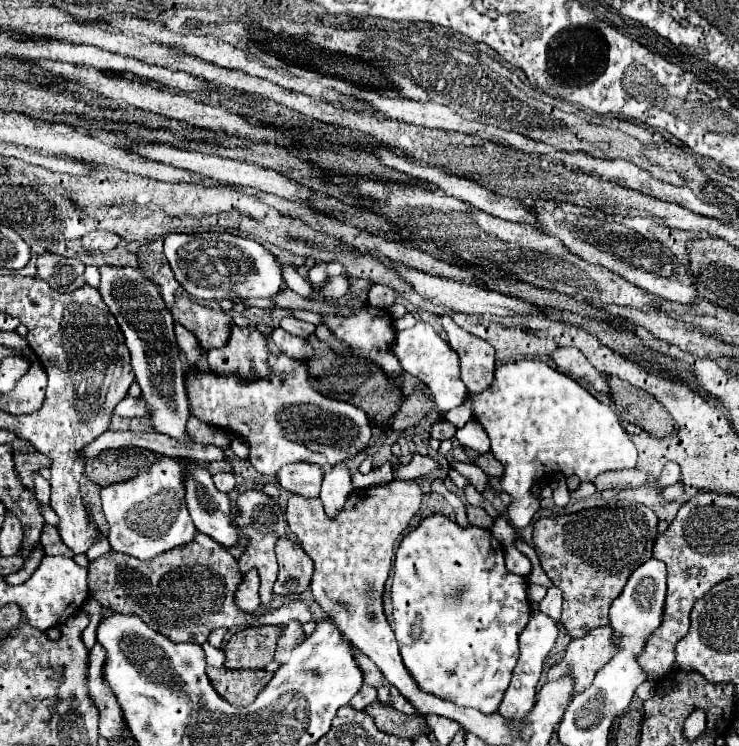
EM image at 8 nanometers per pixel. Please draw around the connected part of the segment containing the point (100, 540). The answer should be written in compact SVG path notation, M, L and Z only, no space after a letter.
M101 533L97 535L97 539L95 539L95 543L87 549L87 559L89 561L93 561L93 559L97 559L97 557L101 557L101 555L105 555L107 551L109 551L111 547L109 547L109 541L107 541L107 537L103 537Z

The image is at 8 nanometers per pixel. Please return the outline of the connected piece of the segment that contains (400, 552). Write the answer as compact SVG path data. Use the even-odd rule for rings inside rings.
M433 511L407 531L399 543L393 569L393 631L403 663L417 687L455 705L495 713L519 659L519 635L531 617L531 603L525 591L527 579L507 571L503 545L489 529L461 527L447 515Z

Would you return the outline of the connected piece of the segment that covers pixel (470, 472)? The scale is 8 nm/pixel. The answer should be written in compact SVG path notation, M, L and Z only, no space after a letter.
M453 461L451 463L453 469L457 469L461 475L465 477L471 477L473 483L479 483L479 475L481 475L481 467L477 467L475 463L459 463L459 461Z

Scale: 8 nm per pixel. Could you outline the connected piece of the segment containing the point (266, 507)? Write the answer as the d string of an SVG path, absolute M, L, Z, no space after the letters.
M243 491L237 497L237 515L235 523L243 534L249 538L249 545L243 551L238 560L239 571L247 573L249 569L257 569L261 577L261 587L259 587L259 597L261 597L261 609L269 609L273 601L273 583L277 579L277 561L275 561L275 543L277 539L285 537L285 509L277 503L277 499L265 495L263 491Z

